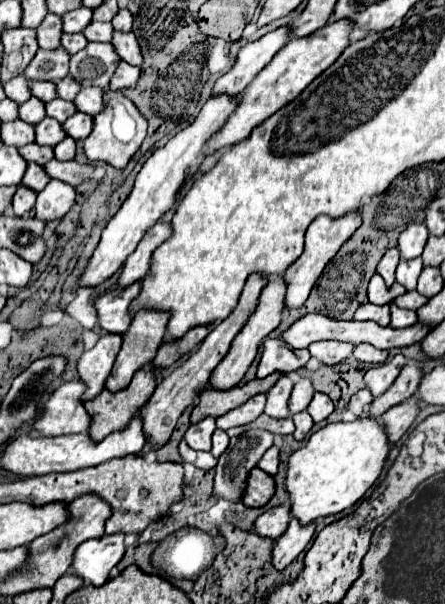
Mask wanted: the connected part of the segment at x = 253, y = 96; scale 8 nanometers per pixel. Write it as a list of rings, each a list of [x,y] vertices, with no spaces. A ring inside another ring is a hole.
[[[339,19],[339,21],[333,21],[331,25],[317,29],[315,33],[311,33],[307,37],[289,39],[289,43],[253,79],[253,83],[249,83],[249,87],[245,89],[245,93],[239,101],[237,111],[227,119],[223,129],[207,141],[207,145],[203,149],[205,155],[211,155],[223,147],[229,147],[229,145],[235,145],[235,143],[247,139],[247,135],[251,133],[253,127],[257,127],[263,119],[271,117],[275,111],[279,111],[289,101],[293,101],[315,77],[319,77],[329,65],[333,65],[339,59],[339,55],[349,45],[349,35],[353,29],[355,27],[353,27],[351,19]]]

